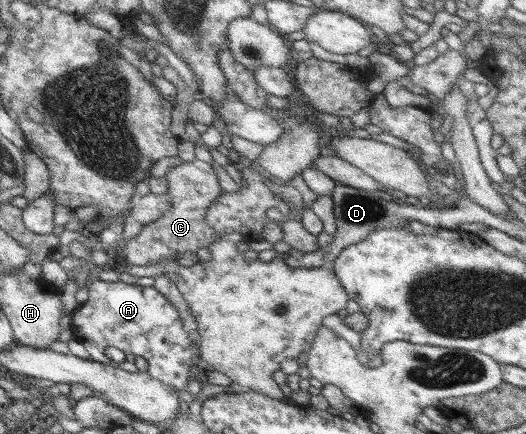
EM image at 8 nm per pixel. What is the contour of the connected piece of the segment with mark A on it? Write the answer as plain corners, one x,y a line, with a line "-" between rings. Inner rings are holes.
97,277
88,281
89,298
82,305
79,305
70,314
70,330
77,342
84,345
89,352
92,361
117,366
127,372
137,372
145,369
149,376
162,384
168,385
172,390
187,390
188,383
195,379
195,374
191,372
192,366
203,367
199,357
198,344
191,344
177,313
177,310
162,296
155,288
142,288
136,285
118,282
103,282
-
105,348
119,348
125,353
125,361
115,363
105,356

